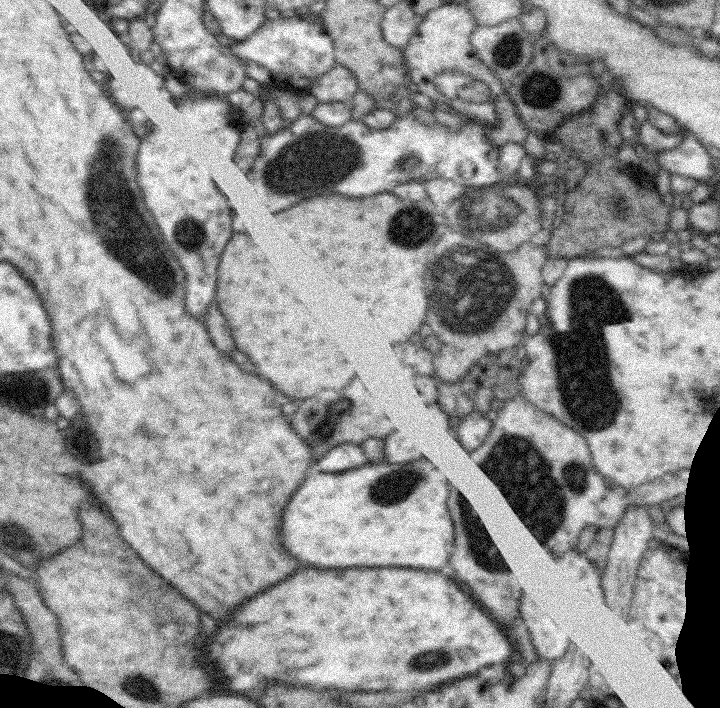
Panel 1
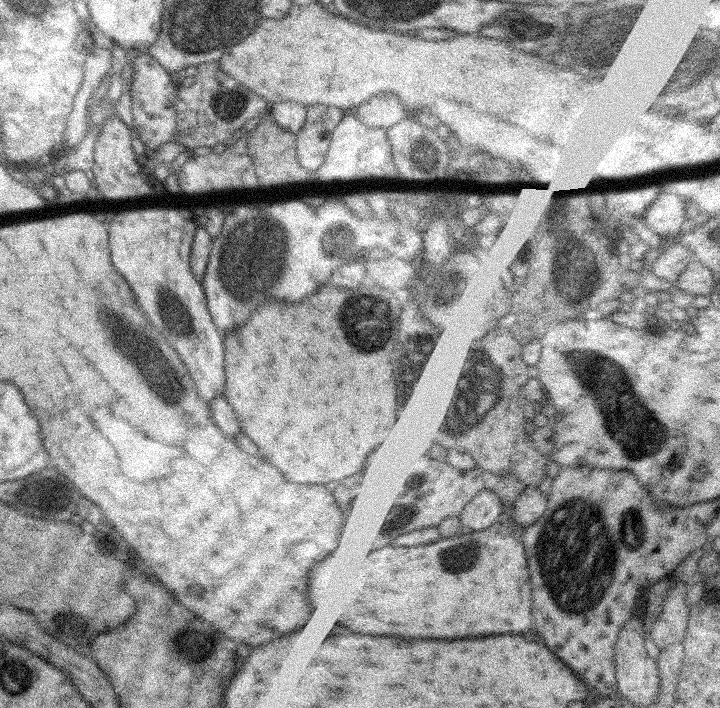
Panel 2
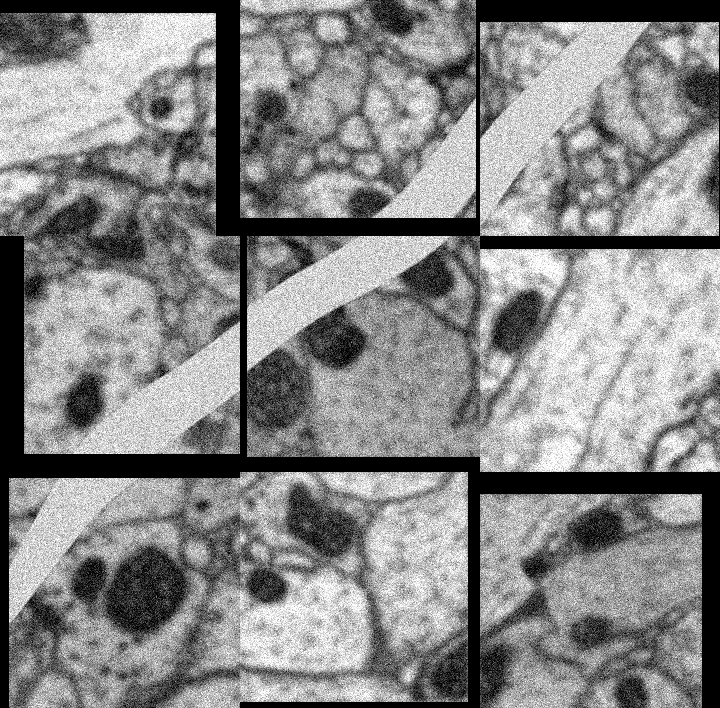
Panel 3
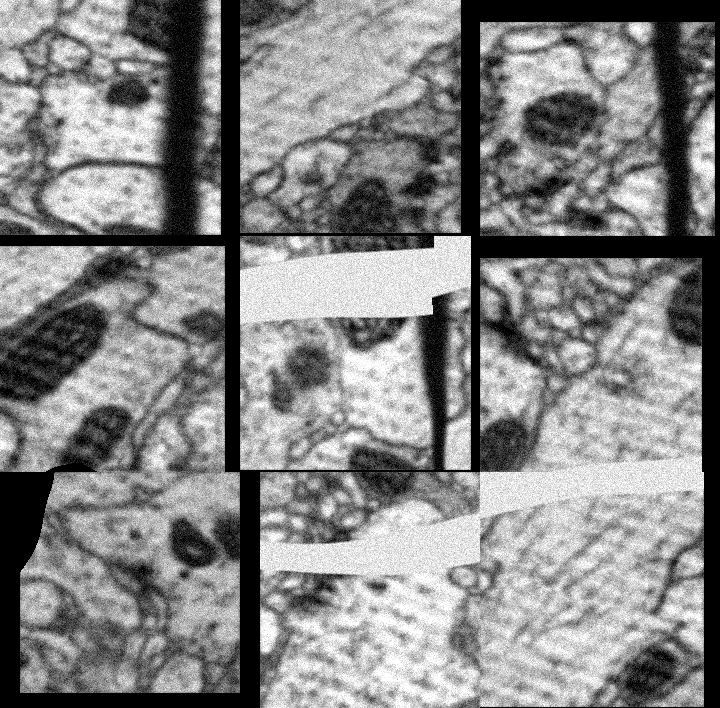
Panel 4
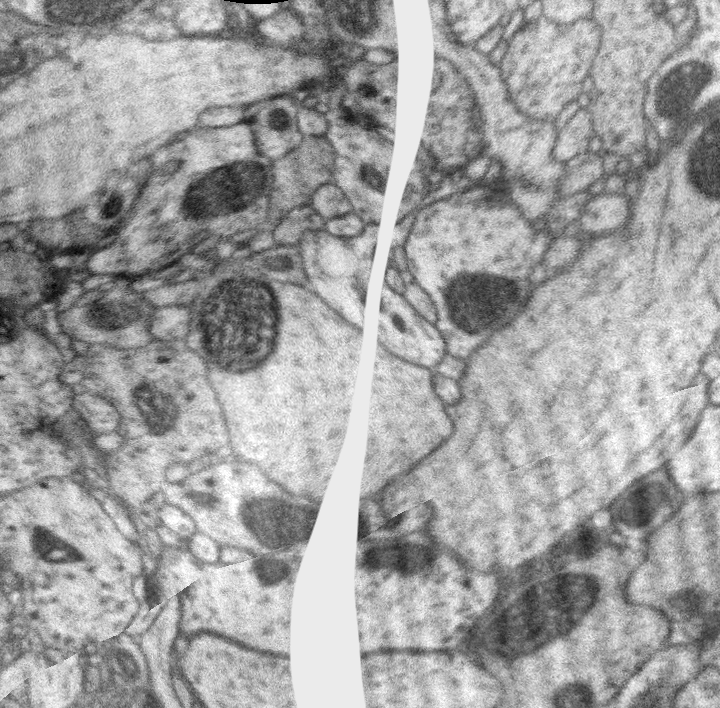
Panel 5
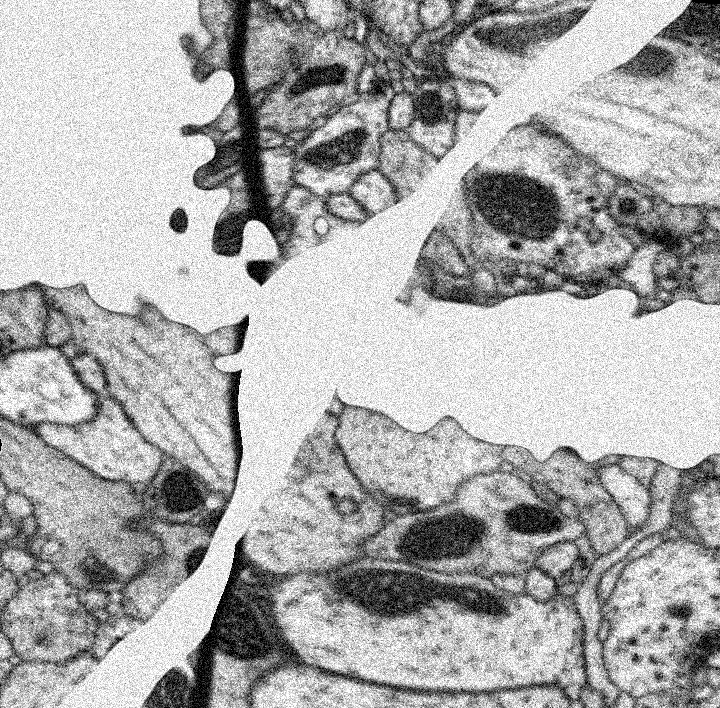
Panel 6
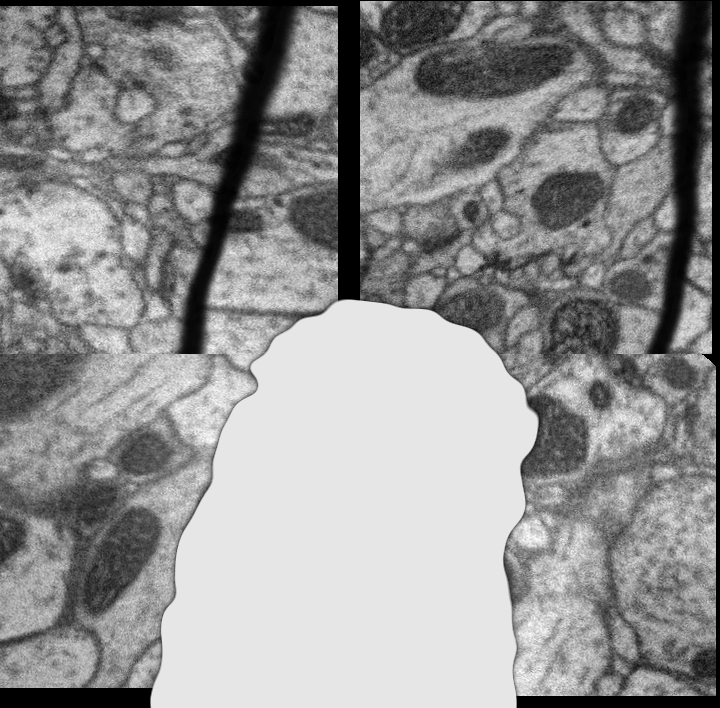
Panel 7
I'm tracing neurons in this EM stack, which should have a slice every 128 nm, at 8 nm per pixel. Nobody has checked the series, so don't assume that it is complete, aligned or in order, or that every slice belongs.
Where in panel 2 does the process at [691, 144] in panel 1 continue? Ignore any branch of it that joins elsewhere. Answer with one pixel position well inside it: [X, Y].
[667, 215]

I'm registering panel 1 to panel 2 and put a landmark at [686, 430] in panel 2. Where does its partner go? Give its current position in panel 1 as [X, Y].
[634, 406]

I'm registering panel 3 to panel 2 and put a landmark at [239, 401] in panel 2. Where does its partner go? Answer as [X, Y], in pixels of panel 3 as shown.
[465, 378]

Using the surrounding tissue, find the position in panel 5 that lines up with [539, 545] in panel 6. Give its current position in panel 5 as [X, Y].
[200, 521]

